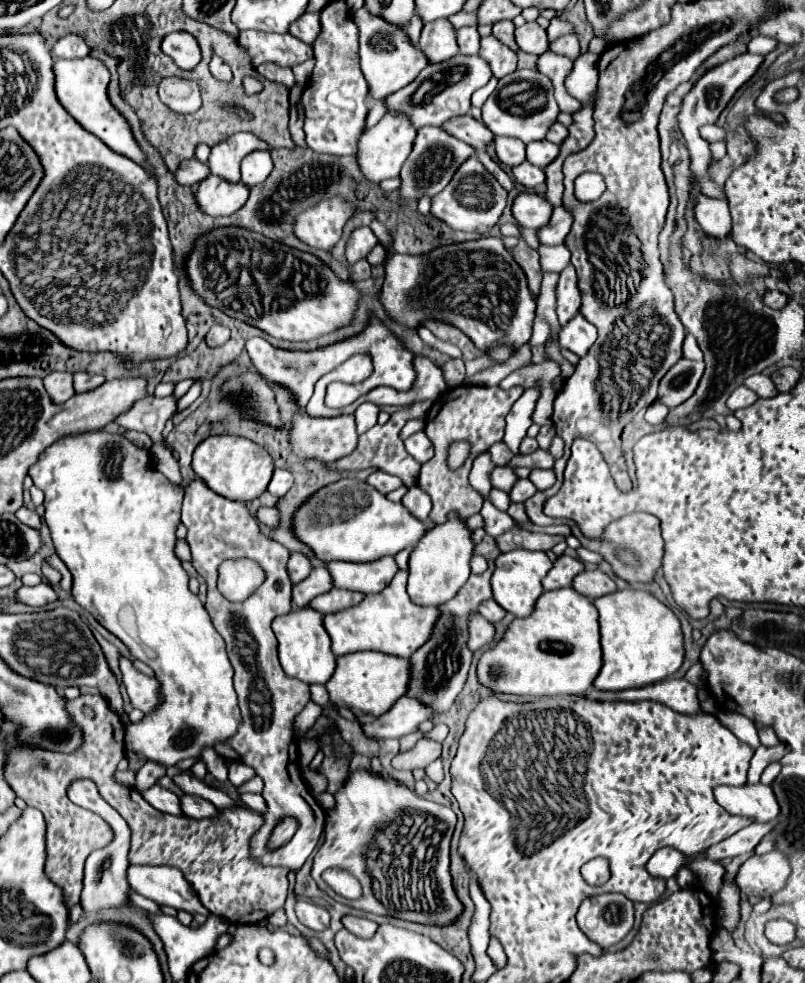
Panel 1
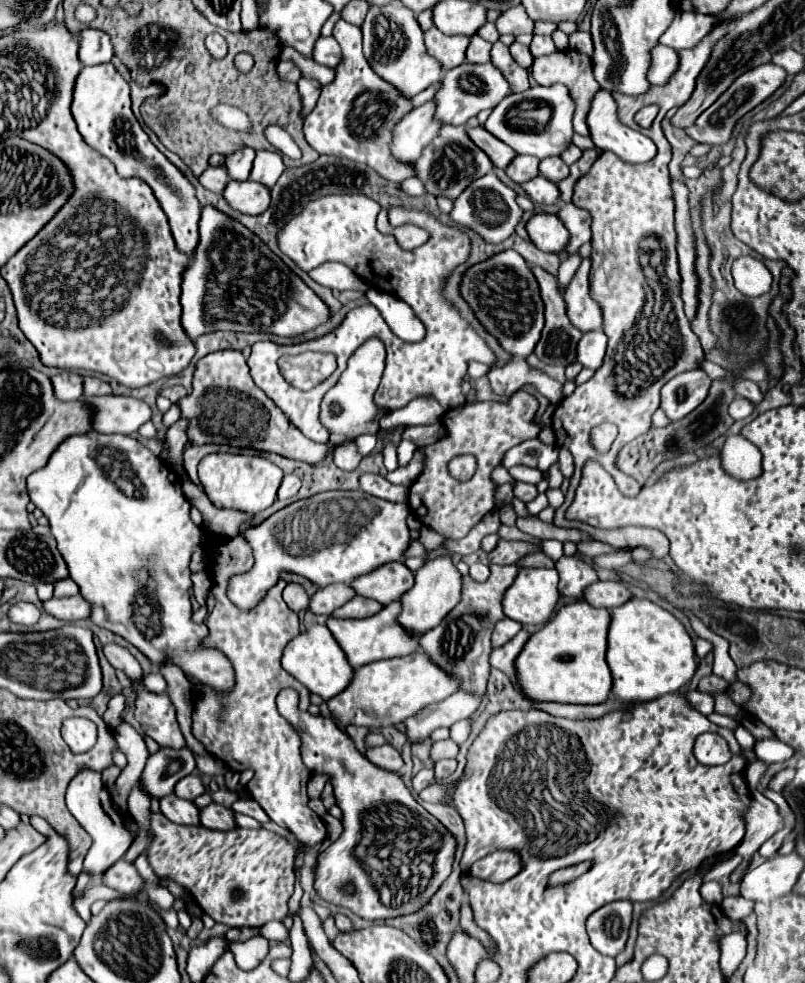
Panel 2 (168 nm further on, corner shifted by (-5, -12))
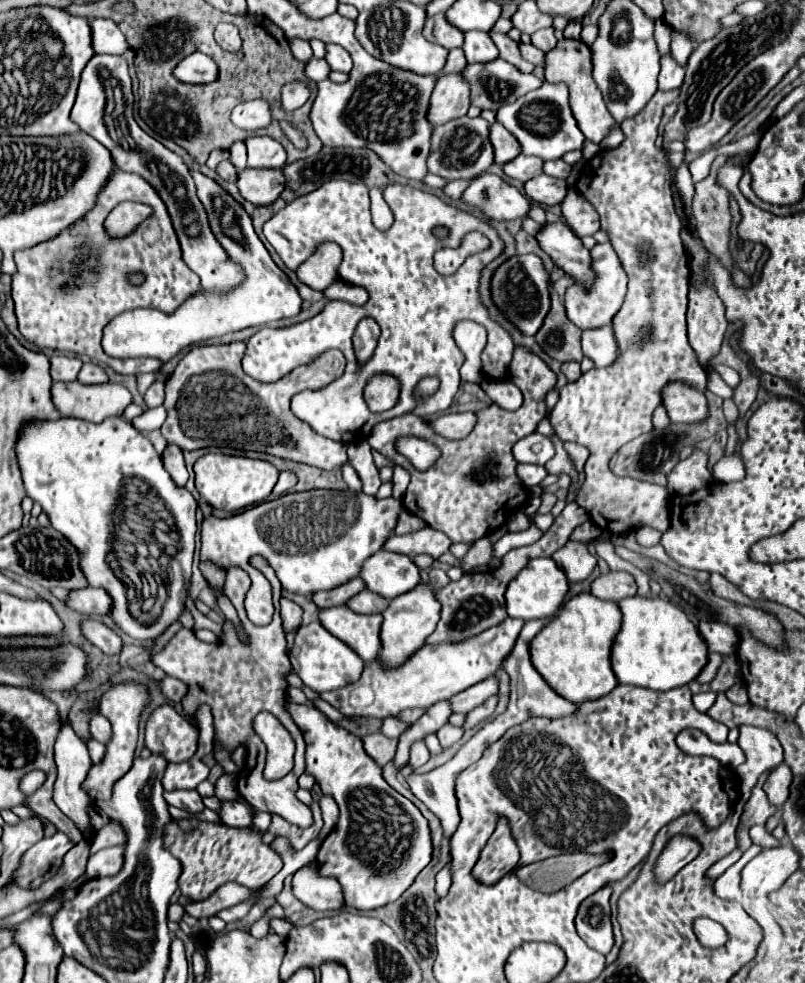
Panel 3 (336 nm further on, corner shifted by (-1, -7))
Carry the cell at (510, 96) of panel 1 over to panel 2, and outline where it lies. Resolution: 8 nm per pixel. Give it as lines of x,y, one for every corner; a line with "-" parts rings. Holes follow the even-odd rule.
563,84
531,86
525,92
509,94
509,98
503,98
493,108
491,116
485,122
485,128
495,138
511,146
517,154
531,154
543,160
547,156
559,156
569,146
573,136
573,110
575,104
569,98
569,90

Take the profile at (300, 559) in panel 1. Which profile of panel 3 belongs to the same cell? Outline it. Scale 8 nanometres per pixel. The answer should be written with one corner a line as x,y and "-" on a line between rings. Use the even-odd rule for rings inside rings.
281,599
281,619
283,619
283,629
285,633
297,631
301,627
301,607
295,605
293,601

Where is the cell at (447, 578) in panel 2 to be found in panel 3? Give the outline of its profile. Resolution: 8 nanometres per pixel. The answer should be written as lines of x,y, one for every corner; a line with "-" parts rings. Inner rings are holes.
417,585
413,591
393,599
389,603
389,609
383,613
383,625
381,625
381,651
379,661
385,665
385,669
395,669
401,665
401,661
409,659
417,649
425,645
425,639
435,631
435,625
439,621
441,605
433,595
433,589
429,585

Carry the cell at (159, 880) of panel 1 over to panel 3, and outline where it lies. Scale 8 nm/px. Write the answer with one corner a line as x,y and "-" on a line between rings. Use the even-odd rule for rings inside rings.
115,845
115,847
107,847
101,849
93,855
89,855
87,861
87,877
107,877
107,875
115,875
121,869
123,863
123,847

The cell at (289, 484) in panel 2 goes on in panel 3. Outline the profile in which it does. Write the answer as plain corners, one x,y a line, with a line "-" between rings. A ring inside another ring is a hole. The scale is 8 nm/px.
283,471
283,473
279,475
279,481
277,481
275,489
273,489
273,497
281,497
281,495
285,495
287,491
291,491
291,489
295,487
295,483
297,483
297,477
295,477
295,473

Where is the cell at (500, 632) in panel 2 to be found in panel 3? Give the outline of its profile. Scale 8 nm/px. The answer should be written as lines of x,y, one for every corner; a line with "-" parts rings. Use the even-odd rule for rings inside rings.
507,617
497,627
491,627
477,637
469,637
461,643
439,643
439,645
423,645
415,655
411,655
405,665
399,669
383,669
379,661
371,661
365,665
365,671
357,683
349,684
337,691
321,693
319,697
331,703
346,717
391,717
399,715
405,709
427,709
443,699
449,699
479,681
493,677
505,657
511,653
521,629
521,619

